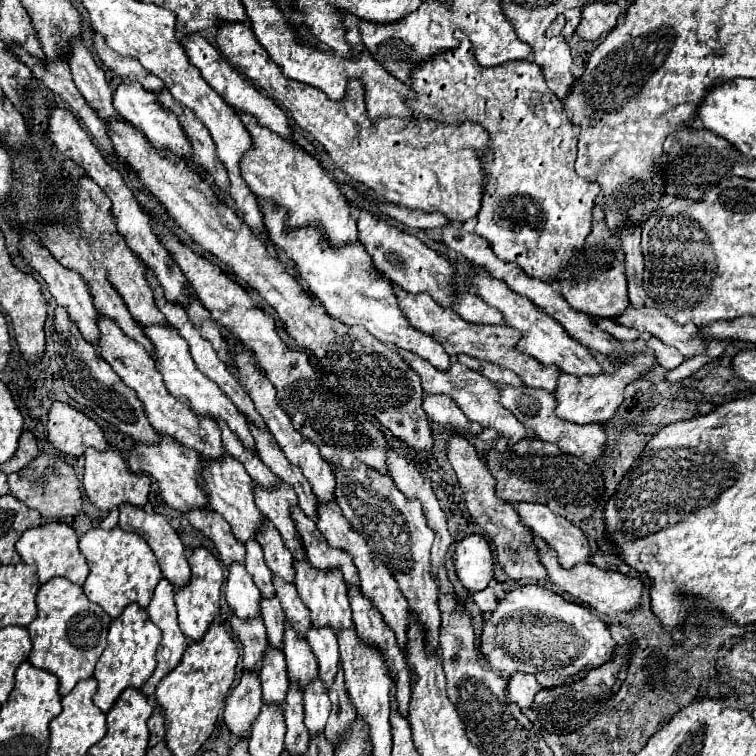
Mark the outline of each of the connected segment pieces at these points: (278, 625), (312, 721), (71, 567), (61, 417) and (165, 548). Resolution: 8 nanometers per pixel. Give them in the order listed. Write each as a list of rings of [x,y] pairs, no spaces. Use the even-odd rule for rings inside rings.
[[[279,598],[273,600],[261,600],[261,618],[267,626],[267,638],[269,644],[277,650],[283,648],[283,630],[285,630],[285,614],[279,604]]]
[[[317,678],[305,688],[305,726],[311,736],[323,734],[325,722],[331,712],[331,702],[329,696],[325,694],[323,682]]]
[[[49,522],[49,524],[41,524],[37,528],[25,530],[17,542],[17,552],[21,554],[23,562],[37,566],[37,576],[39,576],[41,584],[51,580],[53,576],[63,576],[75,584],[83,584],[89,574],[87,560],[79,552],[79,538],[75,534],[75,530],[65,522]]]
[[[53,402],[47,422],[49,440],[63,452],[71,456],[81,456],[87,448],[105,450],[107,442],[101,426],[91,420],[85,412],[65,404]]]
[[[123,504],[119,506],[119,526],[125,530],[125,532],[135,532],[139,536],[143,536],[147,540],[147,544],[151,546],[151,550],[155,552],[157,556],[157,562],[161,566],[161,572],[167,580],[173,582],[173,586],[185,586],[189,582],[189,564],[187,564],[187,558],[185,558],[185,546],[179,538],[179,534],[175,532],[175,528],[167,522],[167,518],[159,512],[145,512],[145,508],[141,506],[129,506],[129,504]]]

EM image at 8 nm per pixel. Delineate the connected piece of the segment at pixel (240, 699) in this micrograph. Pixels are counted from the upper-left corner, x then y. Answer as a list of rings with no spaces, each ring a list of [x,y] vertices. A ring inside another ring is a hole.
[[[243,672],[239,686],[227,698],[223,712],[225,724],[235,734],[237,740],[249,738],[251,722],[255,722],[261,708],[263,708],[263,698],[261,698],[259,678],[253,672]]]

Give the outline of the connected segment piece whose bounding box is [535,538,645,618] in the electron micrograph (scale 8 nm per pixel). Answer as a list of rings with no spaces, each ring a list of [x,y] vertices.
[[[535,538],[535,544],[537,544],[537,548],[539,548],[539,560],[541,560],[543,566],[547,568],[551,582],[553,582],[559,590],[571,594],[575,600],[581,600],[583,606],[587,606],[587,608],[591,608],[591,610],[595,610],[595,612],[599,612],[599,614],[611,616],[611,618],[615,618],[615,616],[619,616],[619,614],[625,614],[627,610],[639,608],[641,592],[643,592],[643,588],[645,588],[639,578],[629,578],[629,576],[625,576],[625,574],[621,574],[621,572],[615,572],[615,570],[601,570],[601,568],[593,566],[593,564],[579,564],[579,566],[575,566],[575,568],[571,568],[571,570],[565,570],[565,568],[559,564],[557,554],[553,552],[553,548],[551,548],[545,540]]]

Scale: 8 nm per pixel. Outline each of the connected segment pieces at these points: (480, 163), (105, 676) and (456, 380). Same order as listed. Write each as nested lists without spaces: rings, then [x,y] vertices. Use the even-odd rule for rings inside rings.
[[[231,22],[227,26],[221,26],[217,44],[223,56],[227,58],[227,62],[231,62],[231,66],[235,66],[243,76],[247,76],[253,84],[265,90],[269,98],[281,104],[303,130],[313,134],[315,140],[321,142],[323,148],[329,152],[335,166],[341,168],[349,178],[373,188],[387,202],[423,210],[423,212],[441,212],[451,222],[463,224],[469,218],[477,216],[481,198],[483,198],[483,186],[487,182],[485,162],[491,162],[491,154],[493,154],[491,138],[483,130],[483,126],[471,124],[471,122],[465,122],[461,126],[447,126],[447,124],[431,122],[431,120],[419,120],[419,124],[415,124],[415,120],[405,120],[405,118],[385,118],[385,120],[371,122],[365,112],[364,86],[359,80],[349,80],[345,100],[333,102],[321,90],[309,84],[285,78],[279,66],[271,62],[267,50],[263,50],[263,46],[257,42],[257,38],[251,34],[251,30],[245,24]]]
[[[129,604],[121,612],[121,616],[117,616],[111,622],[109,636],[107,636],[107,648],[103,650],[95,666],[95,674],[93,674],[99,682],[93,702],[103,712],[107,712],[113,706],[113,702],[125,688],[129,686],[141,688],[149,680],[149,676],[155,670],[155,652],[159,648],[159,638],[161,638],[161,630],[147,618],[147,610],[141,608],[139,604]]]
[[[395,346],[395,352],[411,366],[411,370],[415,370],[415,372],[421,376],[421,384],[423,384],[423,390],[425,390],[425,392],[451,396],[451,398],[457,402],[457,406],[465,412],[465,416],[467,416],[469,420],[479,422],[483,428],[495,428],[501,436],[507,436],[511,444],[521,442],[521,440],[525,440],[525,438],[535,438],[535,434],[531,434],[531,430],[523,428],[523,424],[521,424],[507,408],[501,406],[497,386],[495,386],[489,378],[483,378],[483,374],[467,368],[467,366],[461,364],[461,362],[453,362],[449,370],[435,370],[435,366],[431,366],[427,360],[417,358],[417,354],[399,350],[397,346]]]

